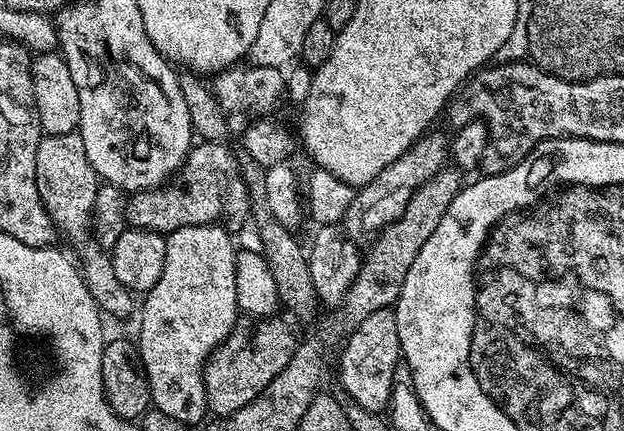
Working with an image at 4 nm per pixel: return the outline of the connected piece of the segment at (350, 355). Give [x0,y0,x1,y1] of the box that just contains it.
[338,307,401,413]

